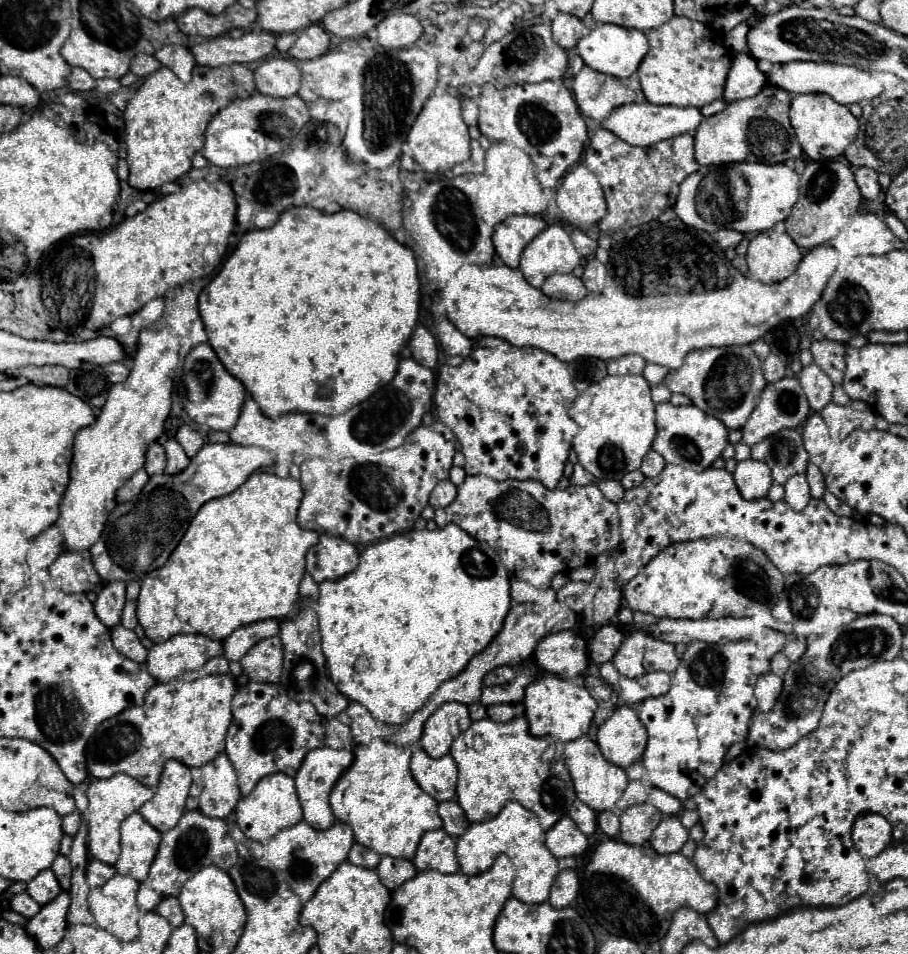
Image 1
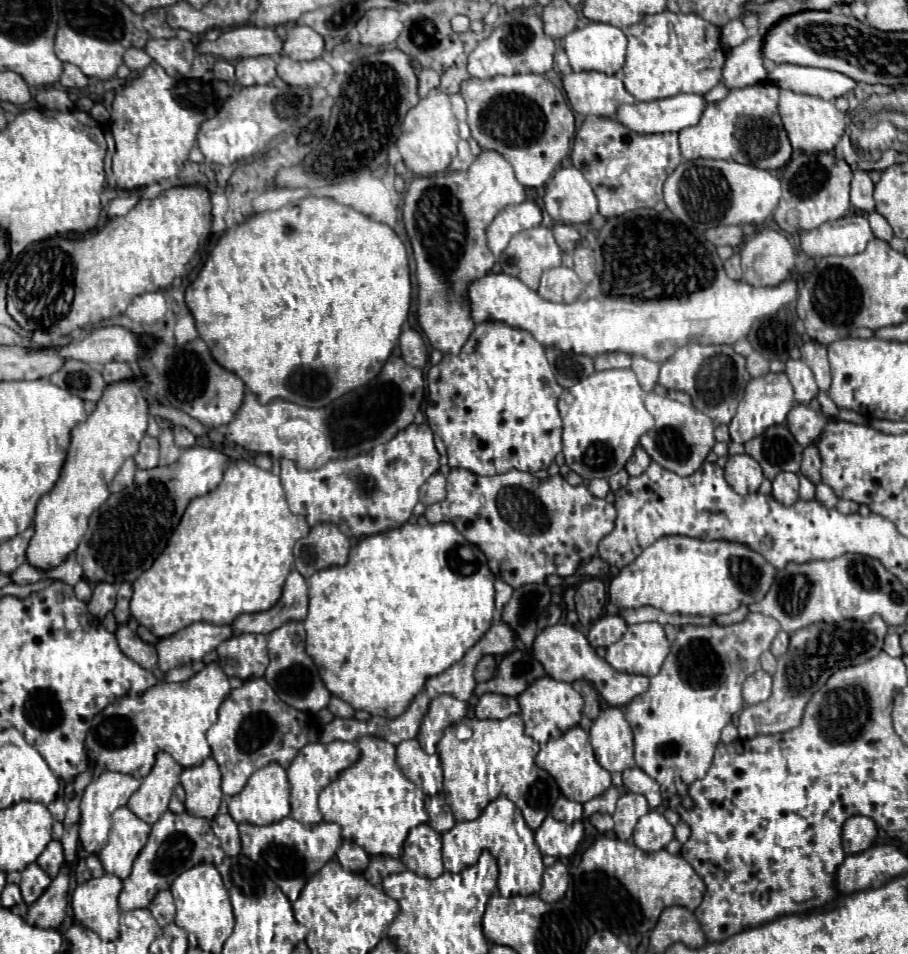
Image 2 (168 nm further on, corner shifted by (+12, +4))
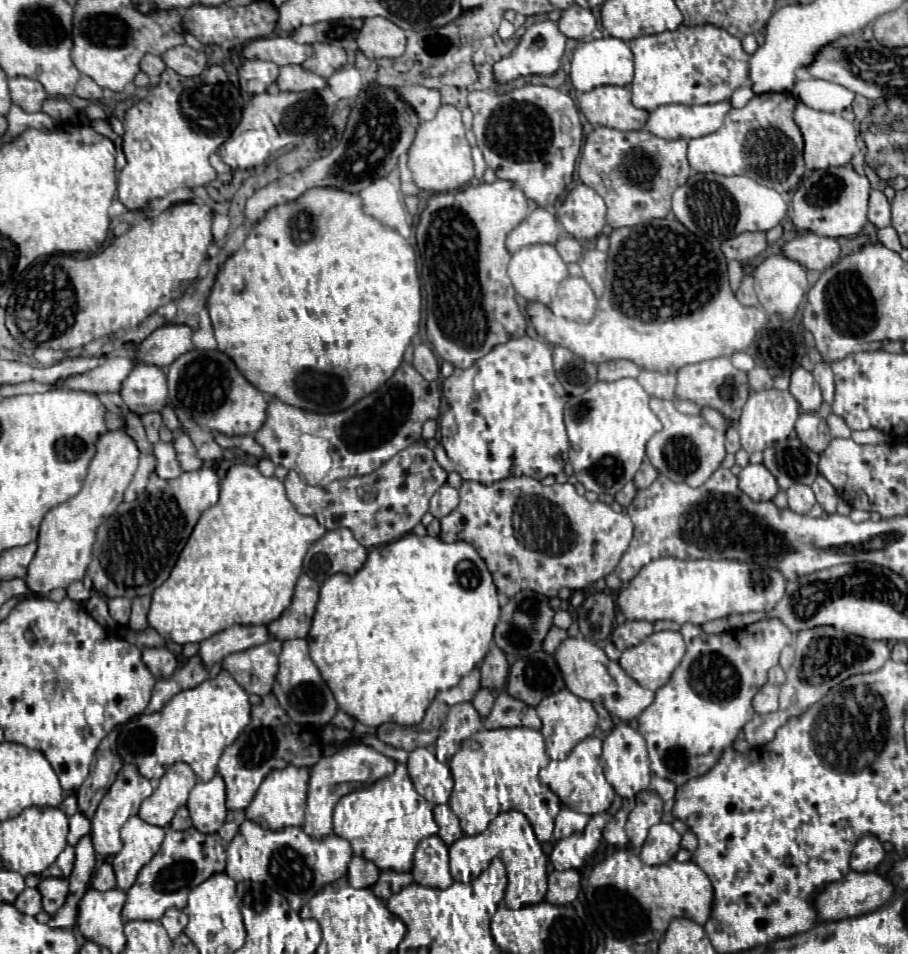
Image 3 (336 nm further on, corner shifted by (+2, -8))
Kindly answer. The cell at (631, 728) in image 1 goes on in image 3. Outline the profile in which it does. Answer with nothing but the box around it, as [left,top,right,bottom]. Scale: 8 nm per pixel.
[600,723,650,799]

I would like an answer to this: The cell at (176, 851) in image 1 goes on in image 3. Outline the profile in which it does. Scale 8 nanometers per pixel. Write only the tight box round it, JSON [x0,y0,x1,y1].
[122,827,228,921]

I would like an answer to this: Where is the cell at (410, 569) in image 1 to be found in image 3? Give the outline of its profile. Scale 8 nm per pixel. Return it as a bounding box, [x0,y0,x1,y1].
[306,533,500,727]

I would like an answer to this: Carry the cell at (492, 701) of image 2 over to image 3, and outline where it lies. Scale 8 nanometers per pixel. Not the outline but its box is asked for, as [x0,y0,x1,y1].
[484,693,540,729]

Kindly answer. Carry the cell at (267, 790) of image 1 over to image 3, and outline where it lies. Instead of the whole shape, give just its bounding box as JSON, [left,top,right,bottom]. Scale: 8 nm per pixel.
[244,765,308,829]

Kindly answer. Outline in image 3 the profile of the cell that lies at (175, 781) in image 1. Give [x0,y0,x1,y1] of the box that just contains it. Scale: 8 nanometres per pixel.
[138,763,196,827]

